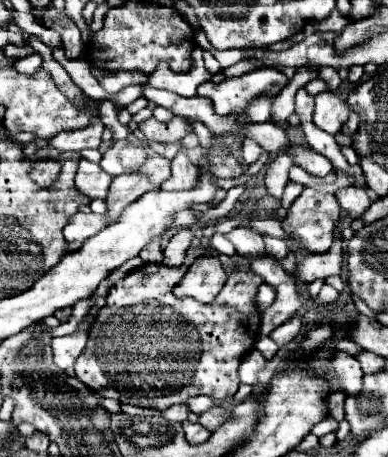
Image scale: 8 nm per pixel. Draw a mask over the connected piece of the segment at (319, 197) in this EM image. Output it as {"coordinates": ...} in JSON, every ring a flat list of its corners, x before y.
{"coordinates":[[303,189,287,211,283,231,299,239,307,251,325,253,333,243,333,229,339,219,341,209,331,193]]}

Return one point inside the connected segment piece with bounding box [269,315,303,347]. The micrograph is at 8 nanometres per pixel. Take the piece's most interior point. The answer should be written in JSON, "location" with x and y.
{"location":[288,331]}

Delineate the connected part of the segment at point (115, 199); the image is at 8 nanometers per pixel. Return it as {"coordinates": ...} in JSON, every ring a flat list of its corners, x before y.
{"coordinates":[[129,173,129,175,119,175,113,179,109,193,107,193,107,221,115,223,121,215,121,211,131,203,137,201,143,193,153,189,153,183,147,181,145,175,141,173]]}

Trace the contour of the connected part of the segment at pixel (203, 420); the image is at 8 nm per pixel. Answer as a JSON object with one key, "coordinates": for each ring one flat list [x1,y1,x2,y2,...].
{"coordinates":[[211,407,205,413,199,413,199,423,203,427,207,427,209,431,215,431,221,423,225,423,231,417,229,409,221,409,221,407]]}

